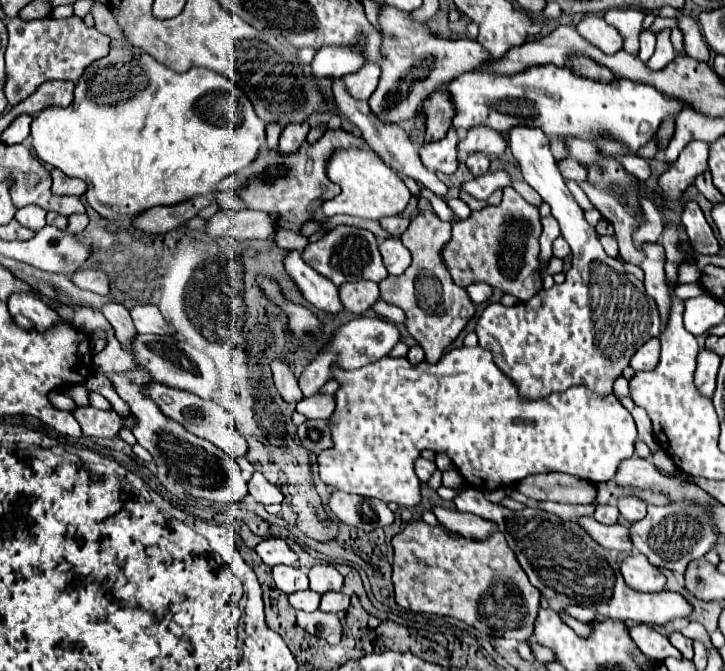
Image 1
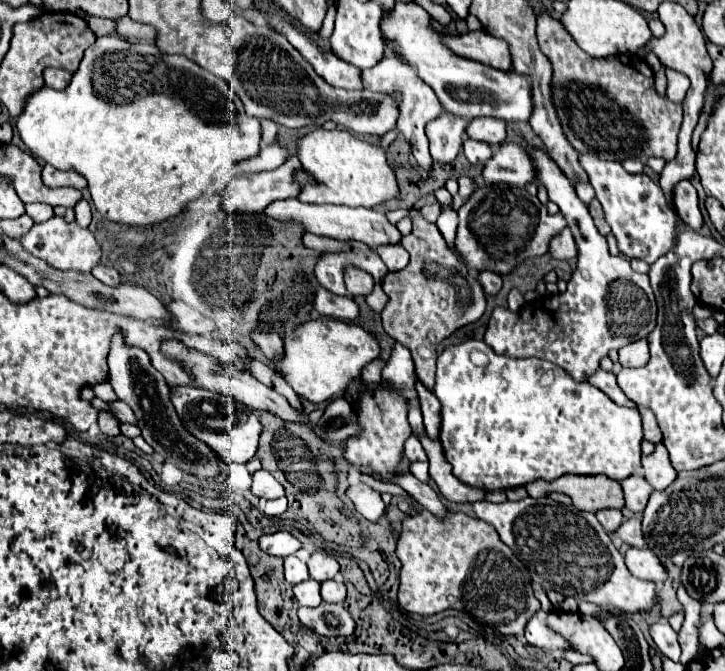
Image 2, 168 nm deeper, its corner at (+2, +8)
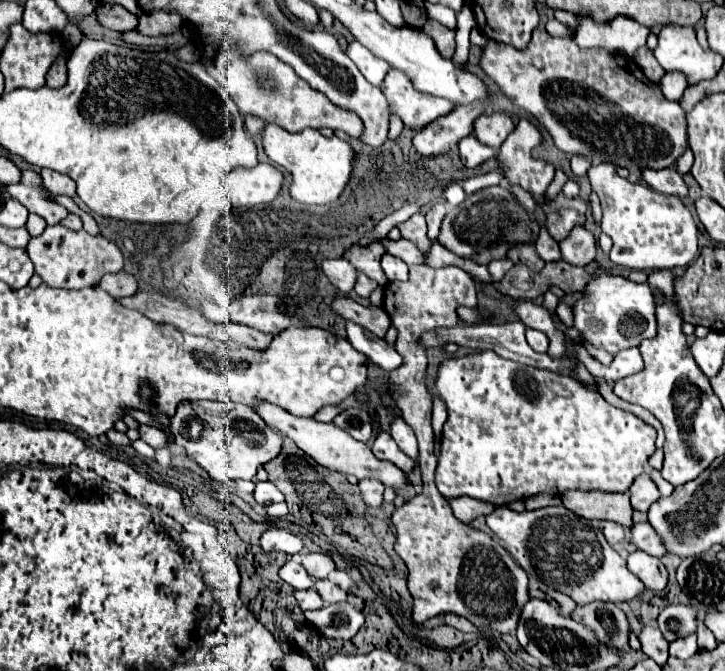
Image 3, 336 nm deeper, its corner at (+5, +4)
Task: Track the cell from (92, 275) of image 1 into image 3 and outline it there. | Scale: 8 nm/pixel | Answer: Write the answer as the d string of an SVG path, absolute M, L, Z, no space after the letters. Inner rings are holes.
M116 272L116 274L106 274L100 284L102 290L106 290L108 294L112 294L114 298L122 298L122 296L132 296L138 290L136 278L132 274L126 272Z

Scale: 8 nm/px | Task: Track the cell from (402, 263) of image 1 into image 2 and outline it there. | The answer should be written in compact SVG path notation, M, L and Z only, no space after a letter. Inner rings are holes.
M379 246L375 252L381 256L381 260L391 272L403 270L409 262L409 254L403 250L403 246Z

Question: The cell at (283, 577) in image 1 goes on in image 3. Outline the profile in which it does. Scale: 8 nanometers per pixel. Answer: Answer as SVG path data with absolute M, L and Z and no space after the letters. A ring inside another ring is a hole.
M288 560L288 562L282 566L280 578L282 578L284 582L288 582L288 584L290 584L292 588L296 588L296 590L308 590L308 588L314 586L314 582L312 582L312 578L308 576L308 572L304 570L304 566L298 564L296 560Z

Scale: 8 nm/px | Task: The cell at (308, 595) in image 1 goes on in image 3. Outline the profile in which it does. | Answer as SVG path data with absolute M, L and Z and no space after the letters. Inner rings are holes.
M310 588L310 590L296 590L294 596L296 596L296 600L298 600L302 610L322 608L322 598L320 598L320 594L314 588Z

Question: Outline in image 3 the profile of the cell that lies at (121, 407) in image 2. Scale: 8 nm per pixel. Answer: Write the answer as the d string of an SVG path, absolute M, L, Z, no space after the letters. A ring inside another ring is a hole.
M140 424L138 430L140 430L140 438L142 438L146 444L150 444L152 448L164 448L164 446L166 446L166 436L164 436L158 428Z

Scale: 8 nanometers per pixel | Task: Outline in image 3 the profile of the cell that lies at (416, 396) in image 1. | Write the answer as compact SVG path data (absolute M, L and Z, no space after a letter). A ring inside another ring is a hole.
M492 350L446 358L438 366L436 392L444 398L448 410L436 468L436 486L444 498L470 496L504 506L540 492L628 492L656 450L656 430L638 416L608 404L600 392L590 390L570 376L506 360Z

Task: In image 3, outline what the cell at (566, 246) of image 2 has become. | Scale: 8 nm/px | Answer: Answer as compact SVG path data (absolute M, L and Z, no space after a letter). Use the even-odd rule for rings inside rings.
M576 226L576 230L572 230L572 234L568 234L568 238L564 238L564 242L560 242L558 246L562 252L562 260L574 266L586 266L596 256L594 236L582 226Z

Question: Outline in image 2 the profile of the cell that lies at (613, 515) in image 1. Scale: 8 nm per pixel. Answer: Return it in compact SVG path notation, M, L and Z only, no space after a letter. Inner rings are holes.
M599 510L597 512L597 520L601 522L601 526L611 534L611 532L615 532L617 530L617 526L623 522L623 514L621 514L621 510Z

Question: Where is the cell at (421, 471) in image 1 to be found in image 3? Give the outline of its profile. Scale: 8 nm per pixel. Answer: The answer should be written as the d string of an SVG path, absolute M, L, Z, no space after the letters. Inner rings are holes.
M396 418L390 426L390 436L394 438L394 442L398 444L398 448L410 456L412 460L418 460L418 442L416 442L416 436L412 432L412 428L402 420L402 418Z

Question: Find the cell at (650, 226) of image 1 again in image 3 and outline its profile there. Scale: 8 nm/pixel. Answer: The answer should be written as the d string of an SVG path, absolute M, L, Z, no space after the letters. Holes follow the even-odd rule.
M602 162L588 170L592 190L602 204L602 232L614 242L610 260L630 270L656 270L678 268L690 264L698 254L698 228L676 196L664 196L644 184L634 184L618 176L616 166Z

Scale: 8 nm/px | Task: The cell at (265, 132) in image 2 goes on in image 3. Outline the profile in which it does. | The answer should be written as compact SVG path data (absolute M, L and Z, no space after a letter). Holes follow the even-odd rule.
M246 116L244 118L244 124L246 124L246 130L252 134L252 136L258 136L258 134L262 134L262 128L264 128L264 120L260 120L260 118L256 118L256 116Z

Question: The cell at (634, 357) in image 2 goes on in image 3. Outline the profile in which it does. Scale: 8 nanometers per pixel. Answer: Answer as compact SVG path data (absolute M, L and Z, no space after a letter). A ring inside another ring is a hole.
M567 339L565 342L566 348L572 351L578 360L586 366L588 372L592 372L592 376L598 376L598 378L604 378L604 380L620 380L620 378L626 378L630 374L636 374L642 370L644 362L640 358L640 350L638 348L628 348L628 350L620 350L620 354L614 356L612 364L610 366L602 366L598 360L594 360L590 354L586 351L582 344L574 344L572 339Z

